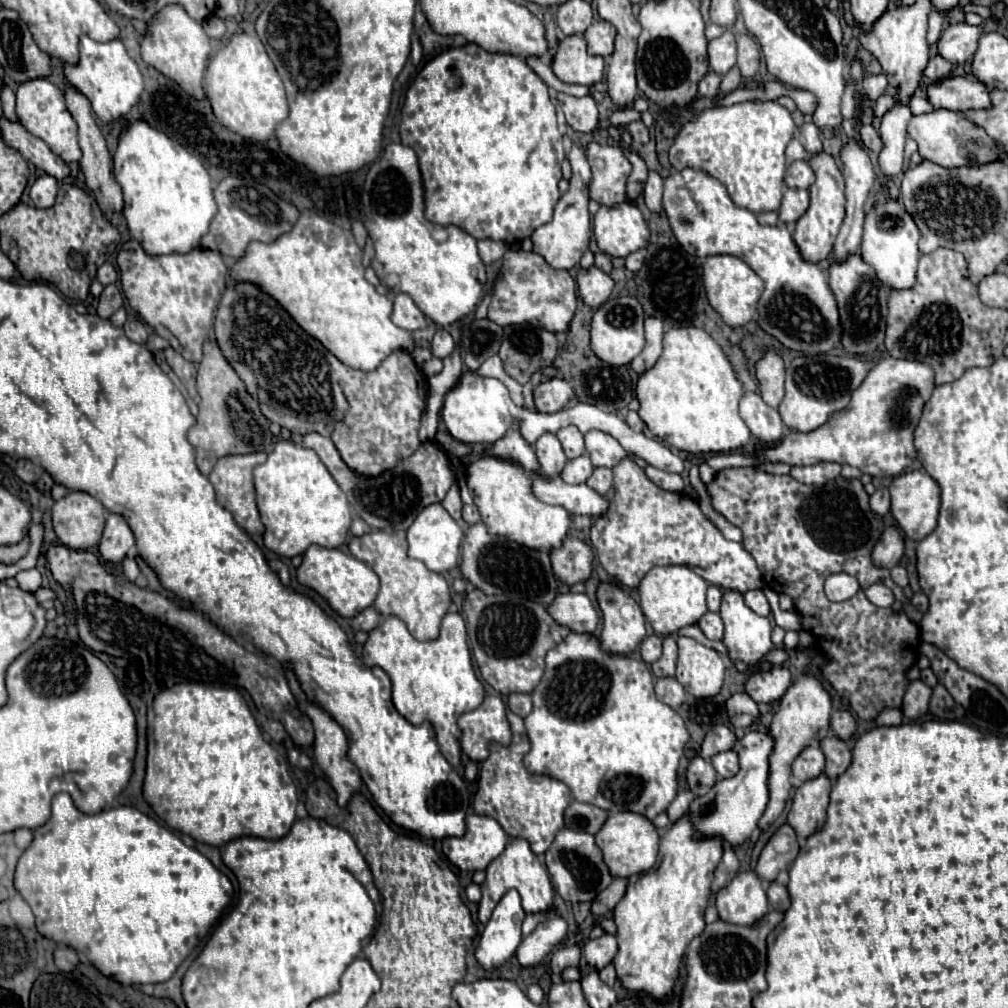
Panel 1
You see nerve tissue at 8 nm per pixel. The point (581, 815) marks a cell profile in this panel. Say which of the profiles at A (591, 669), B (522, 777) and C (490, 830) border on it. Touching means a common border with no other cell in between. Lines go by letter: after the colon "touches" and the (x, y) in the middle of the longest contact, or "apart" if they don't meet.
A: touches (592, 803)
B: touches (564, 812)
C: apart

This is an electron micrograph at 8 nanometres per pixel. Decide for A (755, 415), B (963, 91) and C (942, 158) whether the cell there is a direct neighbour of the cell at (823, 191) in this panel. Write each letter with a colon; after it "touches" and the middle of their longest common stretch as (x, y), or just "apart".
A: apart
B: apart
C: apart

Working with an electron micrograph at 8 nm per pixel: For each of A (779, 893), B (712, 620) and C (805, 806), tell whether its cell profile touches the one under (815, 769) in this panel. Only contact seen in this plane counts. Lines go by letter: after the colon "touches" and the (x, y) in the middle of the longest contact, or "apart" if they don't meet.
A: apart
B: apart
C: touches (812, 778)

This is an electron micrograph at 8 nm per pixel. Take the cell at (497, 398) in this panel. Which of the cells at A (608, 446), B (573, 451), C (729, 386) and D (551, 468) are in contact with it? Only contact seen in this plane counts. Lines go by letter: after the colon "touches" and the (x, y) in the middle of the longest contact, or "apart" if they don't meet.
A: touches (610, 435)
B: touches (572, 425)
C: touches (663, 443)
D: touches (542, 434)

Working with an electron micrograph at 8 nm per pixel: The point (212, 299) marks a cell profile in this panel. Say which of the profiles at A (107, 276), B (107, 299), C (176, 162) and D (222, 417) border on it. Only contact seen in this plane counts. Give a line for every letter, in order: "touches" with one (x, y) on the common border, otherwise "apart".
A: touches (117, 271)
B: touches (122, 293)
C: touches (160, 255)
D: touches (201, 351)

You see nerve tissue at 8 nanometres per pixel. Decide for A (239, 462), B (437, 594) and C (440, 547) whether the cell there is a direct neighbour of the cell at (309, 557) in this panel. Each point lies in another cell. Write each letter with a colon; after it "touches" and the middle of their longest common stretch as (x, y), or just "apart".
A: apart
B: touches (370, 567)
C: apart

